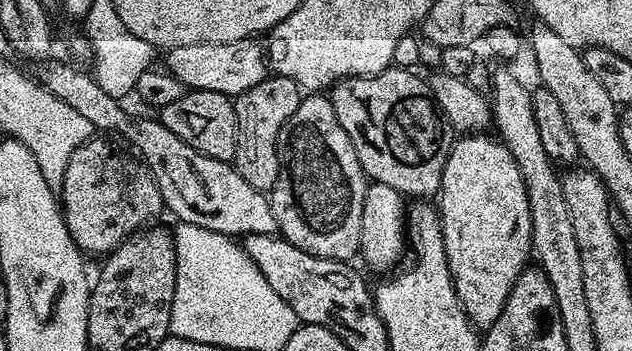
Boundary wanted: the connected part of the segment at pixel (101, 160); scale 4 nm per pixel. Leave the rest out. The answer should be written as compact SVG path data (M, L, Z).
M93 138L87 140L66 166L64 184L58 189L64 221L81 253L113 252L122 241L141 231L159 212L165 211L164 199L147 164L135 155L127 156L112 144Z

